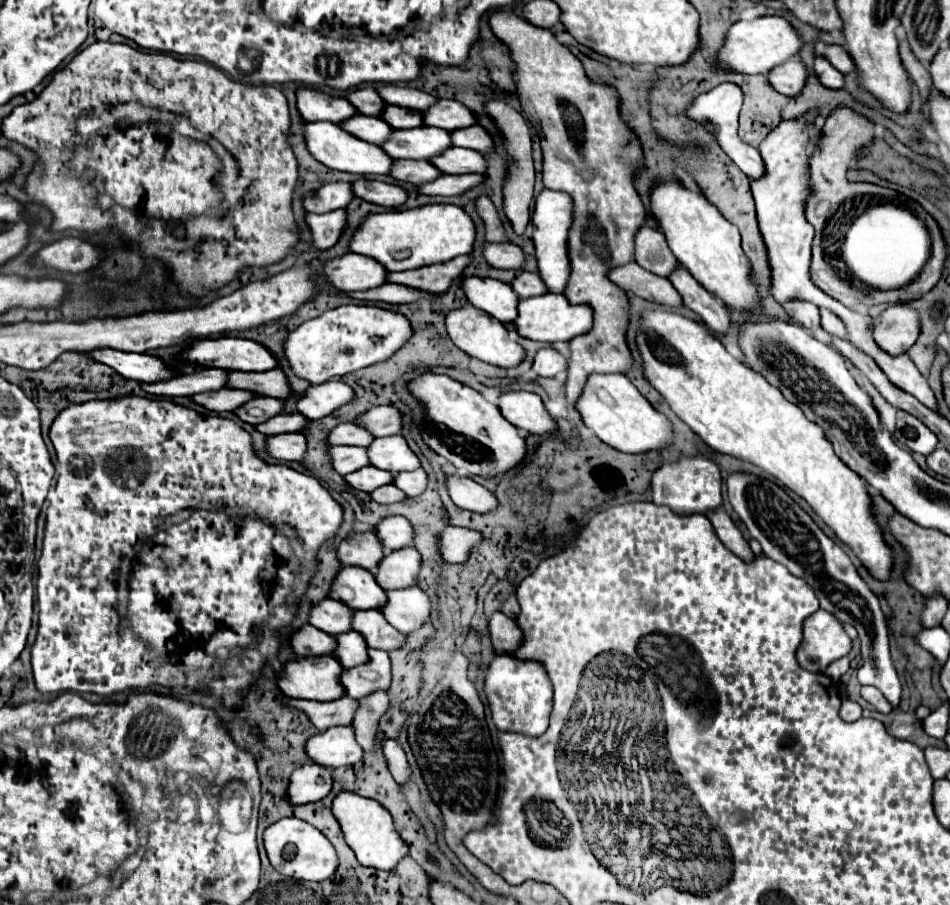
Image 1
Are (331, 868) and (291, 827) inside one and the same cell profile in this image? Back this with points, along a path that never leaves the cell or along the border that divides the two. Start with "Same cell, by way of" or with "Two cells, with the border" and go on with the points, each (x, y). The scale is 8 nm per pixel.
Same cell, by way of (326, 870), (296, 836)

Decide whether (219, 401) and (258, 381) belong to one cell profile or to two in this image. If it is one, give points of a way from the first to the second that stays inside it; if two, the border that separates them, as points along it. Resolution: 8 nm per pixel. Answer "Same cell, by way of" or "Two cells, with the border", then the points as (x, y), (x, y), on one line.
Two cells, with the border (227, 387), (245, 389), (254, 392), (256, 394), (256, 397)

